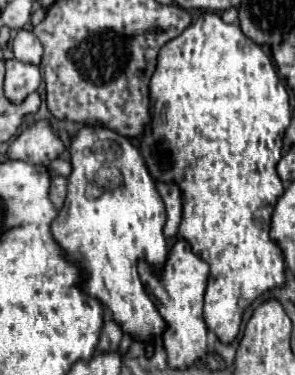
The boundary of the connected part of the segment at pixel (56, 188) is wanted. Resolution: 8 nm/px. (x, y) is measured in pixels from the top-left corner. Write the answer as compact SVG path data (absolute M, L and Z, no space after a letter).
M53 176L53 178L51 178L49 196L51 196L51 202L55 204L55 208L61 208L61 206L63 206L65 194L67 194L67 178L63 178L63 176Z

